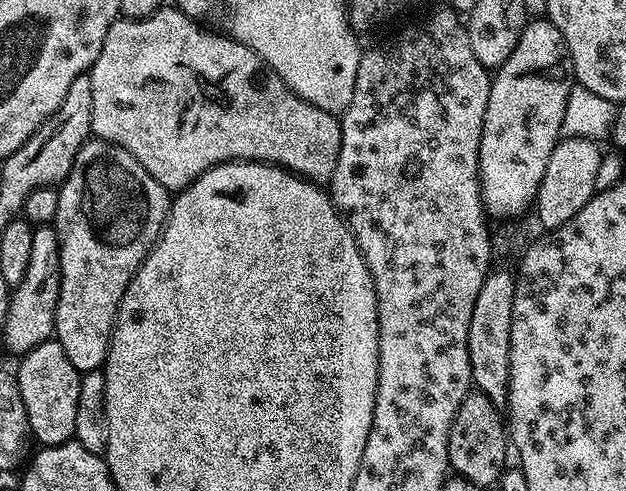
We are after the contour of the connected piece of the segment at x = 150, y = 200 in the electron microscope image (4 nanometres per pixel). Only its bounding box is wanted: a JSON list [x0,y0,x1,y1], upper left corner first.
[53,139,169,375]

